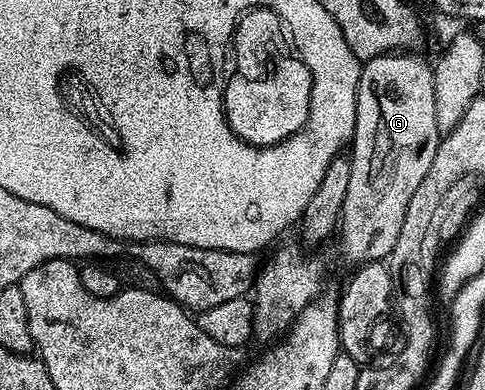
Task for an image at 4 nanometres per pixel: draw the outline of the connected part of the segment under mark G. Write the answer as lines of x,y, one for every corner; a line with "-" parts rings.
413,51
385,53
382,57
372,57
361,67
355,131
351,142
351,184
347,187
347,199
343,199
339,222
341,253
353,261
354,266
385,261
393,252
395,239
399,239
399,231
407,215
407,203
411,203
411,195
415,195
419,183
423,183
423,175
427,175
427,167
431,167
437,143
443,136
435,123
433,65
417,55

